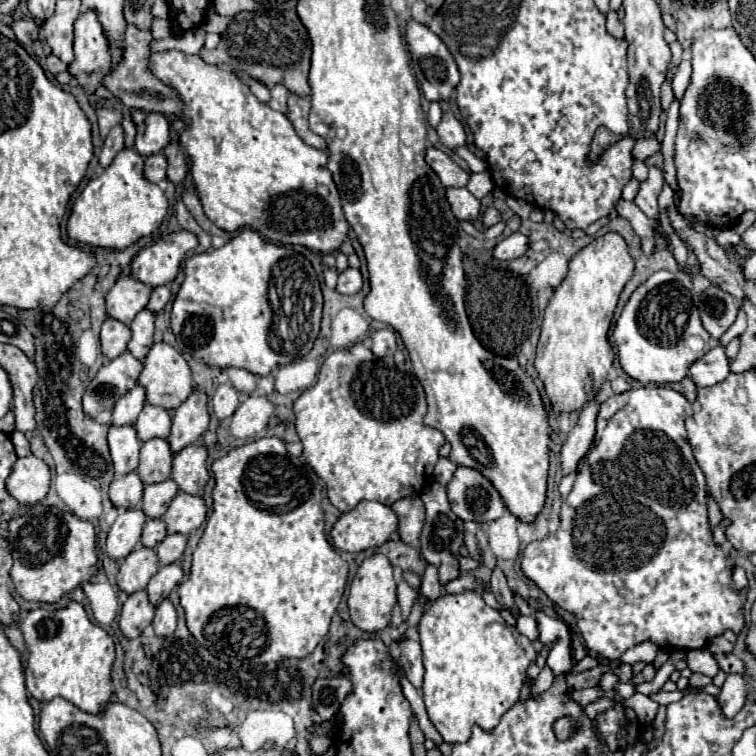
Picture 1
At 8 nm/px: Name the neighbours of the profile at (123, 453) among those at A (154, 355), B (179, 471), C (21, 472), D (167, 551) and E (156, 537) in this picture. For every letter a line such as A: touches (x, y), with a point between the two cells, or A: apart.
A: apart
B: apart
C: apart
D: apart
E: apart

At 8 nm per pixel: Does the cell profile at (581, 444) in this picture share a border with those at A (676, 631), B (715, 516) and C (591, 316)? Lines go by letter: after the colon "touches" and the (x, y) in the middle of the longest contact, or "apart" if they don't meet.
A: touches (593, 436)
B: apart
C: touches (587, 403)

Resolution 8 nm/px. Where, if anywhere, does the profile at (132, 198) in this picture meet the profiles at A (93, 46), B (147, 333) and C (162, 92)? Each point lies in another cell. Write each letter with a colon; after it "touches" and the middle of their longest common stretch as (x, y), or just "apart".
A: apart
B: apart
C: apart

